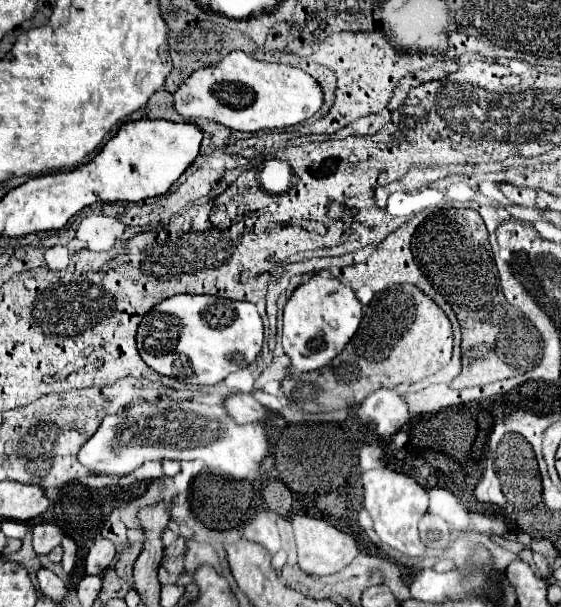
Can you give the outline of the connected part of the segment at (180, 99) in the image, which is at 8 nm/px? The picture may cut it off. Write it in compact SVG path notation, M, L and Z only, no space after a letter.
M241 50L227 54L217 66L195 70L173 94L175 110L185 120L207 118L239 132L257 132L285 128L311 118L323 104L323 92L307 72L285 66L259 62Z

